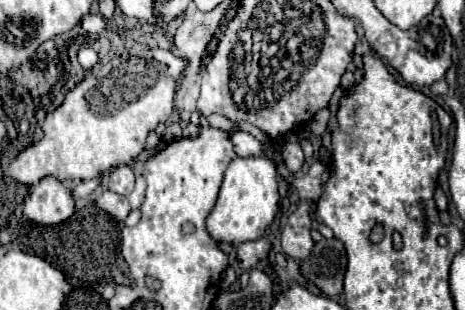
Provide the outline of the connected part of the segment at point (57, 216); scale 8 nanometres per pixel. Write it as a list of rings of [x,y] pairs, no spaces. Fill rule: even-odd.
[[[45,177],[29,189],[29,197],[25,199],[25,207],[23,207],[23,219],[37,223],[37,225],[51,225],[51,223],[61,223],[69,219],[73,211],[75,211],[75,203],[67,185],[57,181],[55,177]]]

